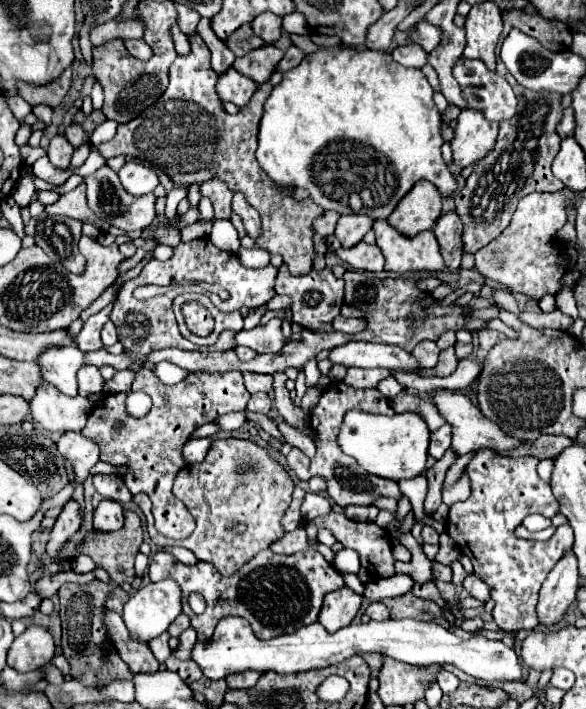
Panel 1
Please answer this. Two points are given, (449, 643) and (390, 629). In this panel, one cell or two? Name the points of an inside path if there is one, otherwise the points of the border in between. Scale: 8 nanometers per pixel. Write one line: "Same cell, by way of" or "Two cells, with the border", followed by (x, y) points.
Same cell, by way of (420, 638)

